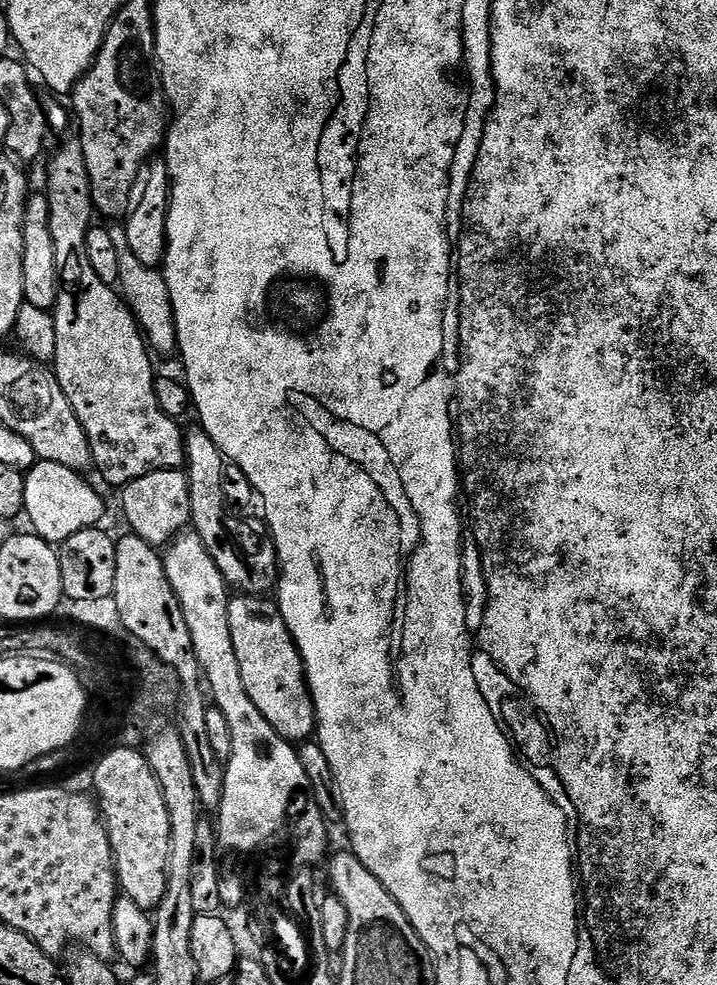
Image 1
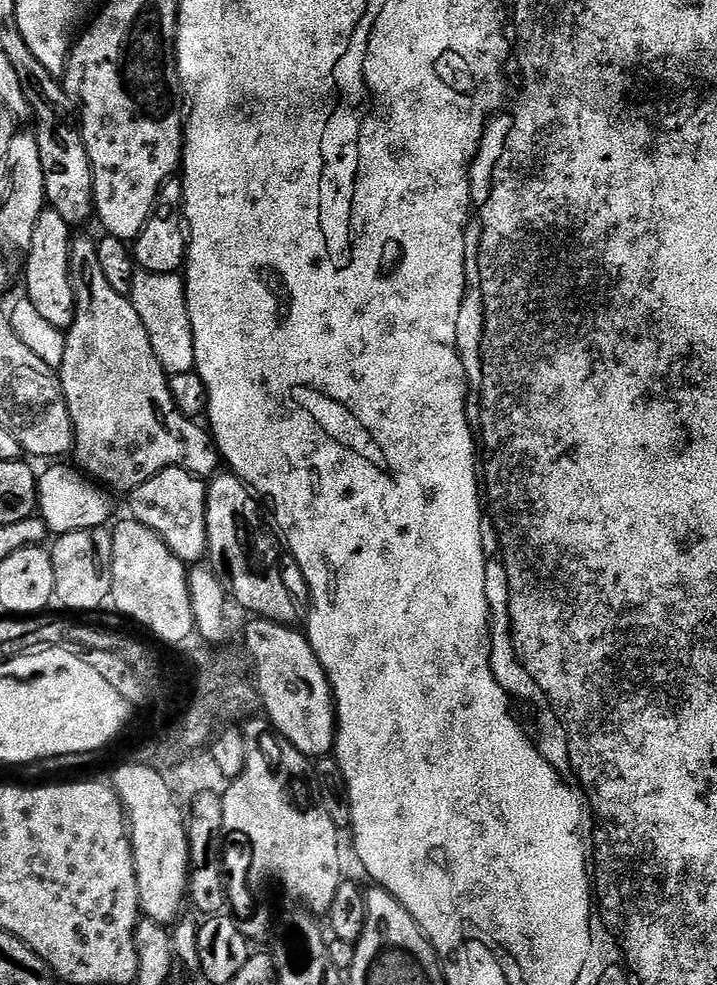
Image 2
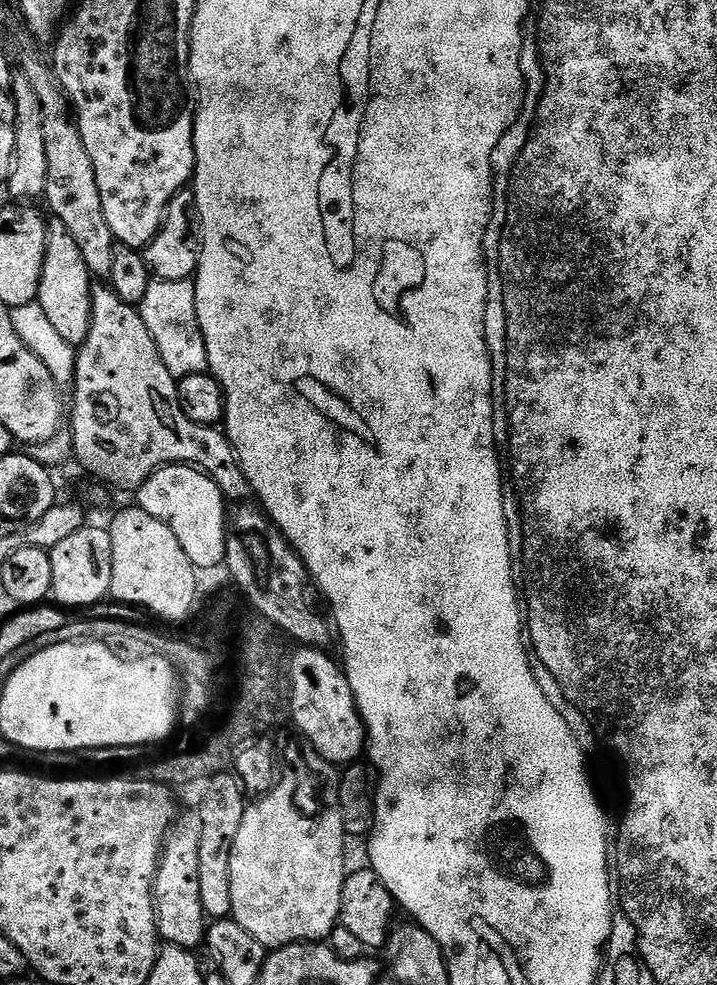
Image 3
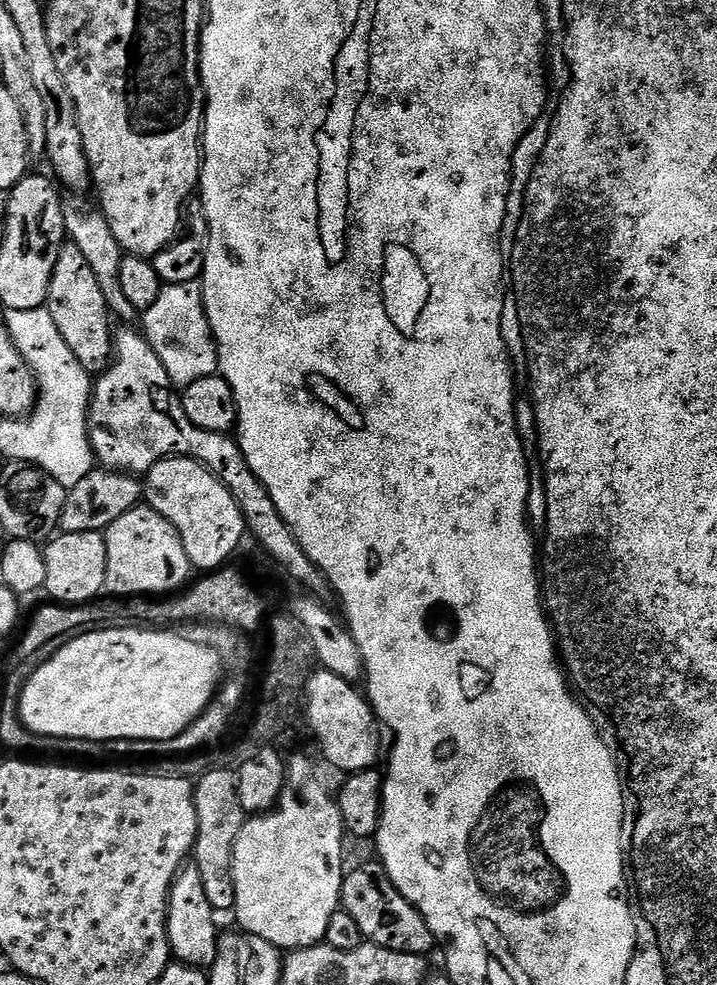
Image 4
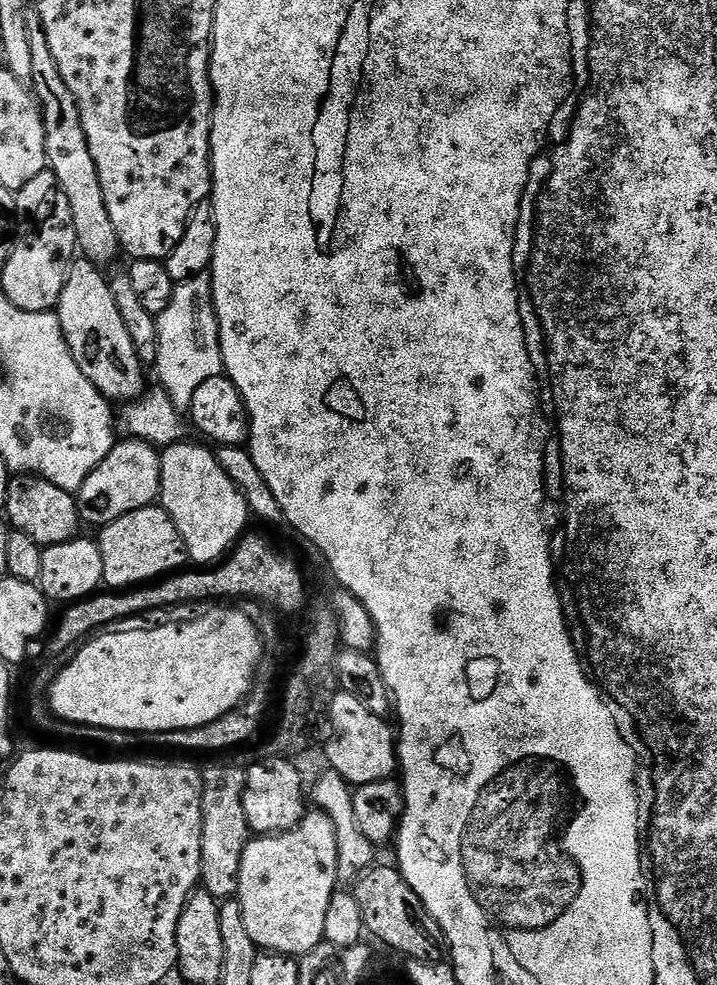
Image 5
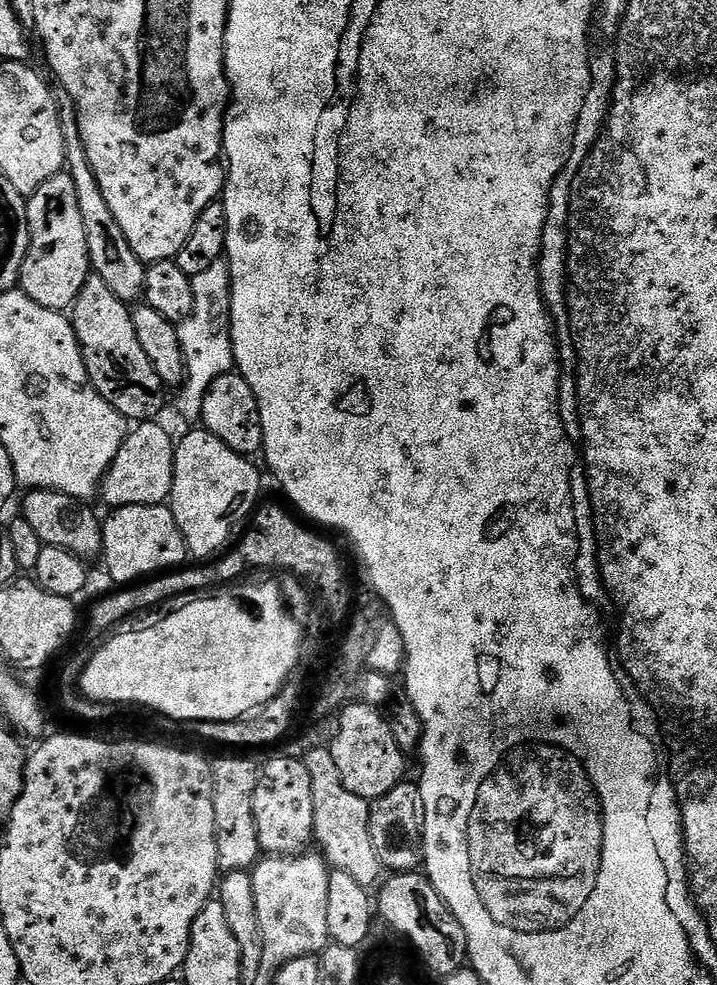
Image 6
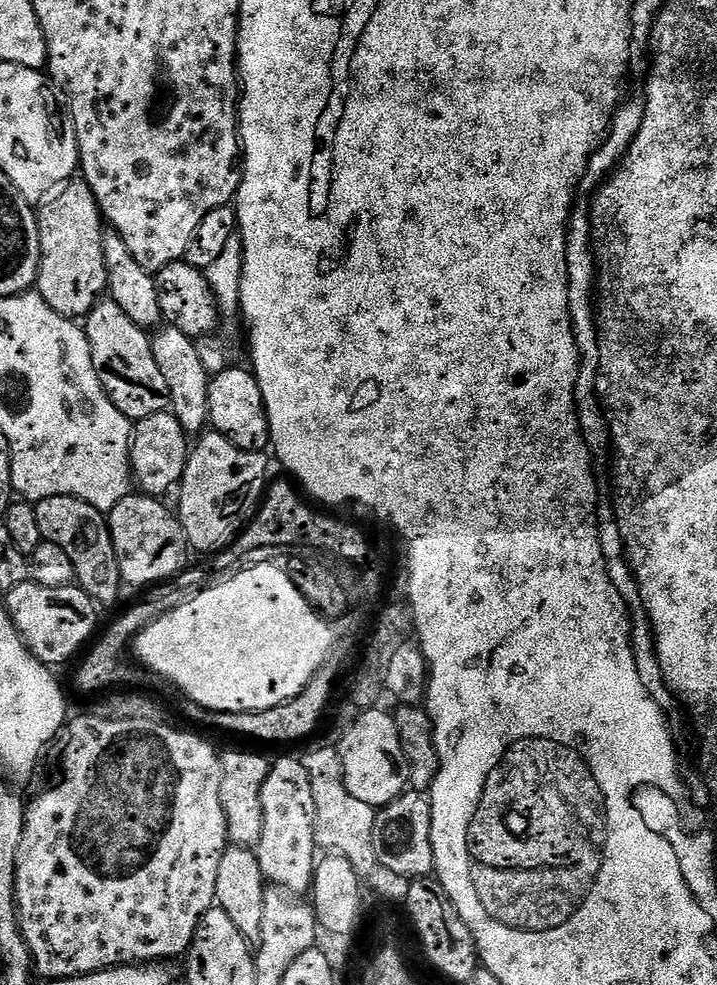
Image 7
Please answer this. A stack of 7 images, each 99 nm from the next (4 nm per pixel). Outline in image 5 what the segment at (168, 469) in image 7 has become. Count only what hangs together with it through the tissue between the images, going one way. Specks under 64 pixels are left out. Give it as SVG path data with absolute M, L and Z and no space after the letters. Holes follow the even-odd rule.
M135 438L121 439L112 447L110 454L98 462L90 478L82 482L76 496L80 519L85 525L103 526L122 518L122 514L153 507L159 501L161 486L162 466L157 445Z

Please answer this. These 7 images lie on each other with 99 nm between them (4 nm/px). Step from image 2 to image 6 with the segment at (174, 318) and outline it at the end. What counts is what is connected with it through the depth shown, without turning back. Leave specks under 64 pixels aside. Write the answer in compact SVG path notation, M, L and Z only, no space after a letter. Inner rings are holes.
M227 259L214 262L214 266L203 274L191 277L192 313L179 321L176 333L180 349L184 355L184 383L175 393L176 408L184 420L200 420L202 402L206 398L206 390L214 386L214 378L222 378L222 374L233 371L236 359L232 349L232 279Z

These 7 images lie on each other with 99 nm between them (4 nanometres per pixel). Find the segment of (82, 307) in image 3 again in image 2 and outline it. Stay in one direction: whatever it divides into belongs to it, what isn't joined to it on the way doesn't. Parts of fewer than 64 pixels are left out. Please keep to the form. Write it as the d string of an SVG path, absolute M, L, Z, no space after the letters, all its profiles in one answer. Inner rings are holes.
M45 207L38 214L38 222L34 226L34 238L30 242L24 264L24 284L28 287L26 299L34 302L38 314L50 322L50 326L66 330L74 322L76 313L76 295L72 289L70 274L70 250L74 239L74 228L58 214L58 210Z

